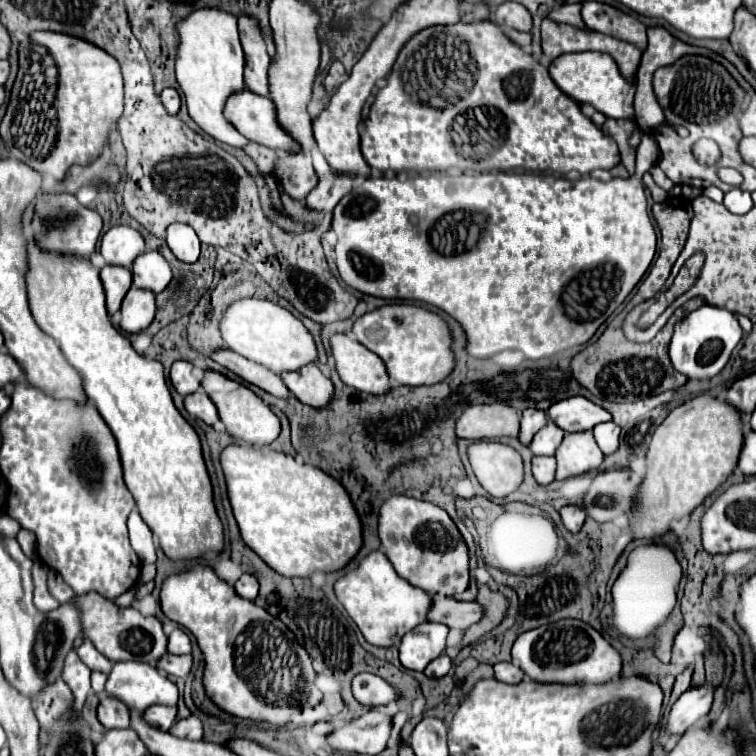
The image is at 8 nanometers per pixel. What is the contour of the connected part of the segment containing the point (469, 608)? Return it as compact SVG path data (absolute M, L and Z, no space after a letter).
M428 593L432 599L428 621L444 623L454 629L468 629L482 617L482 607L478 603L456 601L454 597L442 597L436 593Z

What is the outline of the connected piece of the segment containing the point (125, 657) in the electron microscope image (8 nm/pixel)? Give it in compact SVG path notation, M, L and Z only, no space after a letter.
M88 593L76 597L76 605L82 609L82 631L84 637L94 643L94 647L106 655L110 661L142 661L154 665L166 653L166 635L162 623L148 615L144 617L134 607L116 607L112 601L100 597L98 593Z

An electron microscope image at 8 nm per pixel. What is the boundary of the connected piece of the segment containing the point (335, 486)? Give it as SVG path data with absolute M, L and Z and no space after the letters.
M252 445L224 447L220 453L220 465L242 541L280 575L308 577L314 571L338 571L358 553L362 543L362 527L358 515L344 487L324 471L312 465L300 465L290 455L272 449L258 449Z

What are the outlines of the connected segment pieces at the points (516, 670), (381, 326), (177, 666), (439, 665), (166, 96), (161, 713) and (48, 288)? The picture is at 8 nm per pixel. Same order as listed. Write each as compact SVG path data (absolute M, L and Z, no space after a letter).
M496 663L494 677L502 683L520 683L524 677L524 671L512 663Z
M384 305L356 319L352 333L356 341L360 341L366 349L376 353L384 361L390 379L400 385L434 385L448 377L454 367L446 323L438 315L422 307Z
M164 655L158 661L158 669L164 671L166 677L168 675L176 675L176 677L188 677L188 673L192 671L192 655Z
M442 653L438 659L434 659L434 661L428 663L428 667L424 669L424 673L426 673L428 677L444 677L444 675L450 671L450 667L452 667L450 657L448 657L446 653Z
M164 89L164 91L160 93L160 99L162 99L164 107L166 107L172 115L176 115L176 113L180 111L180 95L178 95L176 89Z
M152 705L144 711L144 717L152 727L158 727L160 731L168 731L176 721L176 711L178 709L170 705Z
M32 239L28 241L28 263L30 271L26 273L26 285L32 317L38 327L60 345L66 361L80 373L84 395L96 405L98 413L116 437L126 487L132 491L142 519L158 537L158 545L162 547L162 551L170 559L190 559L200 557L206 551L222 551L222 523L212 501L212 485L202 459L200 439L174 407L164 379L162 363L138 355L132 349L130 341L112 327L104 303L102 281L98 275L100 269L80 257L70 259L70 255L50 255L38 249Z

